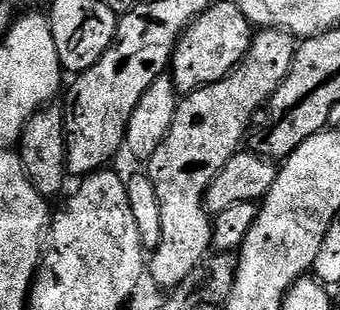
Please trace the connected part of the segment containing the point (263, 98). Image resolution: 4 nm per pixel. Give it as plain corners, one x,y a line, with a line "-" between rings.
261,29
254,32
249,54
229,76
202,89
196,89
178,104
167,139
147,162
147,175
155,187
155,195
159,195
159,211
163,214
163,239
159,239
159,247
152,250
148,258
147,273
148,276
153,276
154,283
165,289
164,291
177,289
179,283
183,283
183,279
187,279
187,275
191,275
191,271
195,271
195,267
199,267
199,263
210,256
213,223
209,210
205,208
205,192
215,175
219,175
219,171
223,171
225,164
242,148
241,140
244,139
253,116
268,106
283,79
287,79
297,46
298,42
293,34
286,33
284,29

